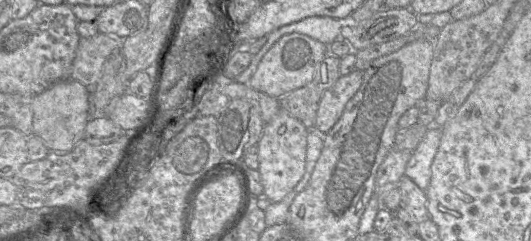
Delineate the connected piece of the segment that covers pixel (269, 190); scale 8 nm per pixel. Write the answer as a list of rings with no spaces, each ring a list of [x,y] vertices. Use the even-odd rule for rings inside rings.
[[[283,109],[265,123],[258,141],[258,171],[263,185],[263,198],[267,202],[279,202],[302,179],[306,167],[308,129],[297,118]]]

